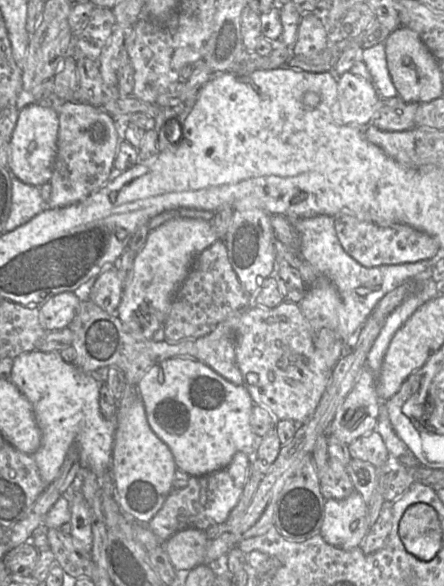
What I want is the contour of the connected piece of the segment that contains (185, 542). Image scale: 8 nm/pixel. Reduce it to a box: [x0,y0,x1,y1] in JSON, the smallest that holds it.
[163,528,208,570]

